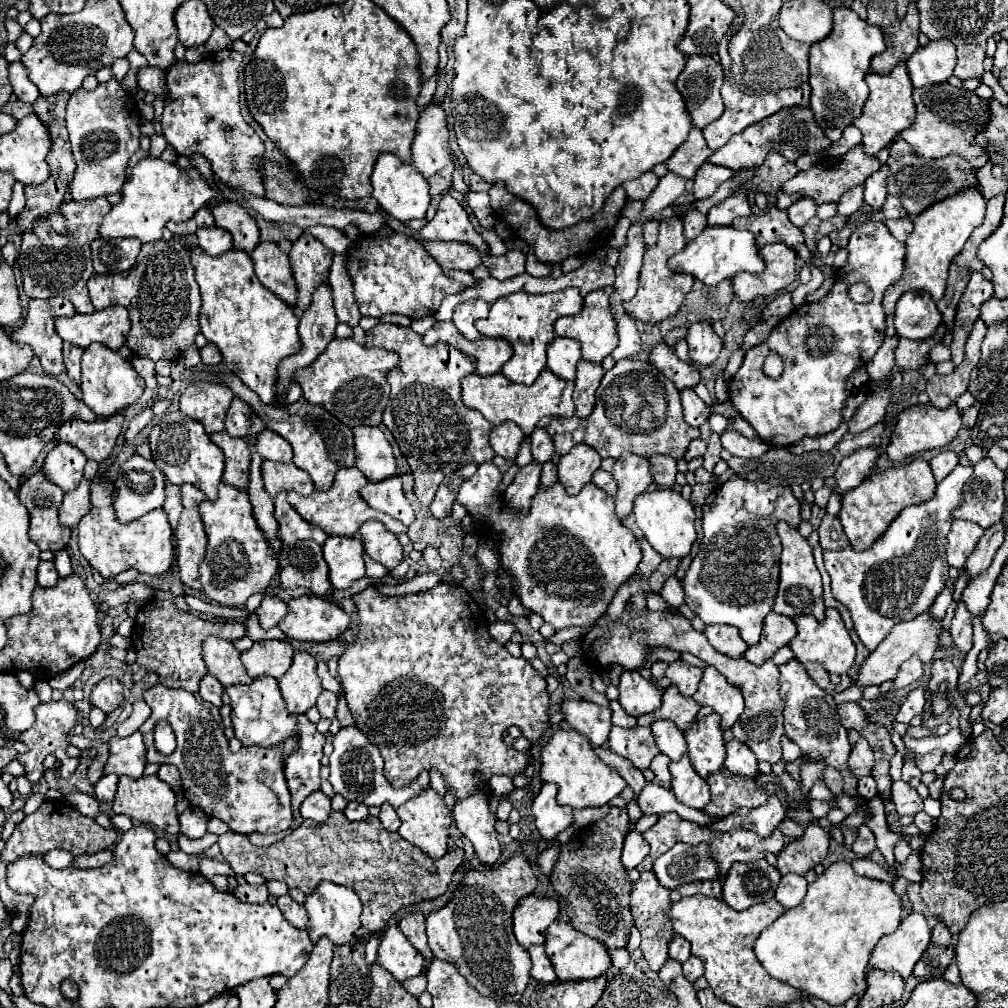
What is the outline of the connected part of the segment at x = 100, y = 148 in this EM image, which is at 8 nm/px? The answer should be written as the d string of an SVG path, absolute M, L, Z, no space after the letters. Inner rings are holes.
M114 78L98 84L94 90L80 88L70 96L66 126L76 160L76 172L68 184L72 200L90 200L120 192L128 160L140 148L140 116L134 98Z

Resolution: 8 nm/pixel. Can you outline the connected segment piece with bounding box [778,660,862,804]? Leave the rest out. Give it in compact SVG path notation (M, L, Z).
M788 660L782 666L778 666L778 670L780 670L780 696L784 700L783 725L786 736L800 746L804 756L824 760L828 762L828 766L840 770L844 780L843 792L858 798L858 802L862 804L862 798L856 794L856 776L848 770L848 754L852 748L846 730L838 720L832 696L826 690L818 688L814 680L810 680L810 676L806 676L806 670L798 660Z

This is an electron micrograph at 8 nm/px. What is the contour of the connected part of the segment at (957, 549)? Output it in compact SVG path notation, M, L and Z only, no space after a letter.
M954 520L952 530L948 532L948 546L946 546L946 562L958 570L964 568L966 558L976 548L980 536L984 534L978 524L970 520Z

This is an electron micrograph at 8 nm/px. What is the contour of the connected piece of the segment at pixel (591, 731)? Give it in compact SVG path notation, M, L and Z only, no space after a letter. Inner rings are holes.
M564 698L560 704L560 712L570 728L584 734L594 746L602 746L606 742L612 728L610 708L602 708L588 700Z

